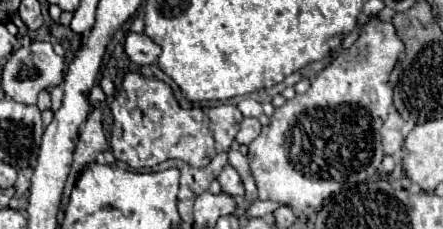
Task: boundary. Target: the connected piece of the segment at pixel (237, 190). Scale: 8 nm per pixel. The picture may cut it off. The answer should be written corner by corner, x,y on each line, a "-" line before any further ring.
226,165
226,167
222,169
222,173
218,175
218,181
220,181
224,193
228,193
228,195
232,195
232,197
242,197
242,195
244,195
242,179
240,179
240,175
236,173
234,167

